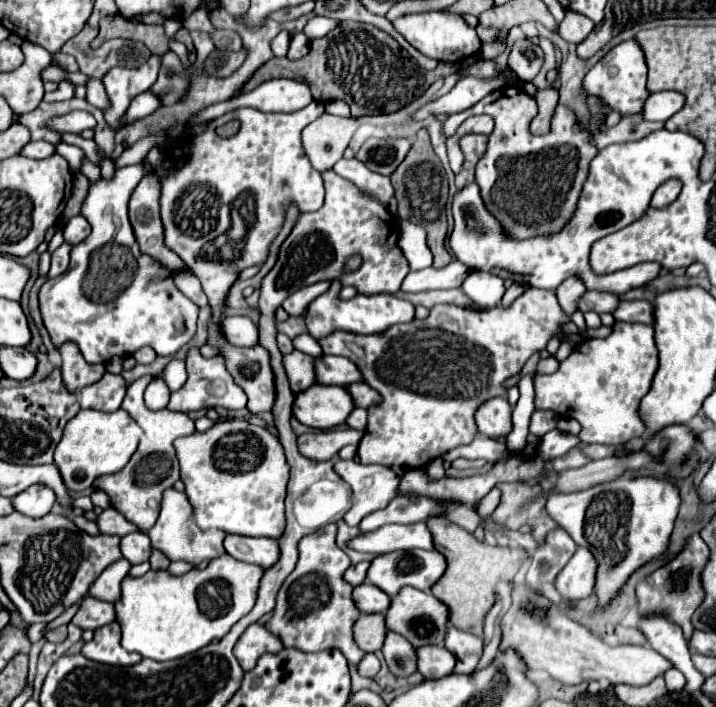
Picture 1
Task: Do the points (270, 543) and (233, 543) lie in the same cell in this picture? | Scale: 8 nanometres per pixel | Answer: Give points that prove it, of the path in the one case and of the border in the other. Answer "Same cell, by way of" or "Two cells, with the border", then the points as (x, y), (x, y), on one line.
Same cell, by way of (251, 543)

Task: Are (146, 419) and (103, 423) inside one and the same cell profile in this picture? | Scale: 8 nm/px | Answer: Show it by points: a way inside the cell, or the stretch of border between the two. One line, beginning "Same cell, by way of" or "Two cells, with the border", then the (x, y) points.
Two cells, with the border (93, 486), (96, 478), (115, 474), (123, 470), (124, 466), (130, 461), (132, 454), (135, 454), (138, 449), (142, 429), (128, 412), (121, 409)

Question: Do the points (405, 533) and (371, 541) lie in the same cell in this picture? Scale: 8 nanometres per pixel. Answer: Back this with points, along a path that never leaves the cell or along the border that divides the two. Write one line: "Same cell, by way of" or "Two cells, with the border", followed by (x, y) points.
Same cell, by way of (388, 531)

